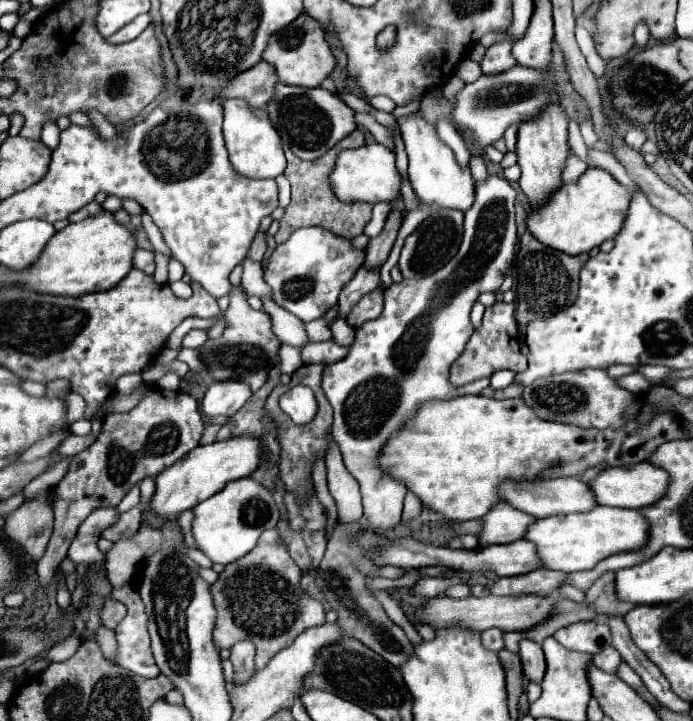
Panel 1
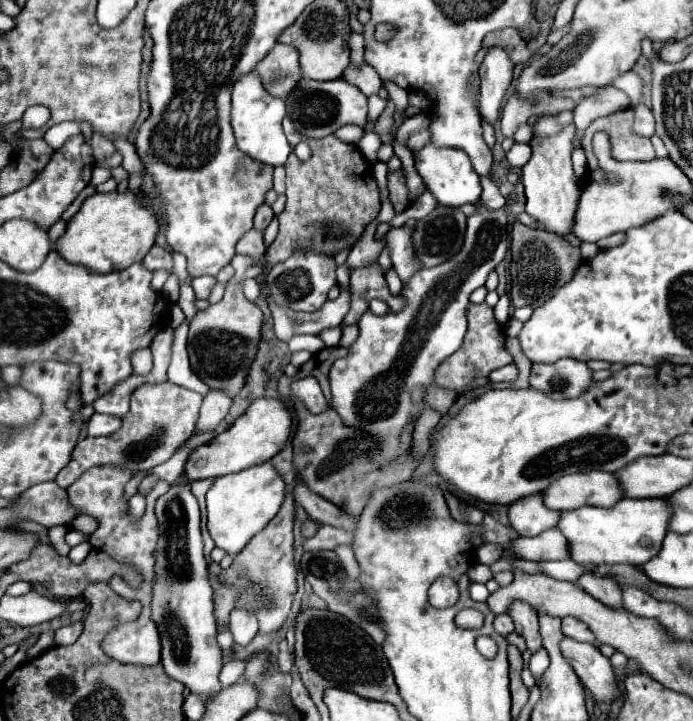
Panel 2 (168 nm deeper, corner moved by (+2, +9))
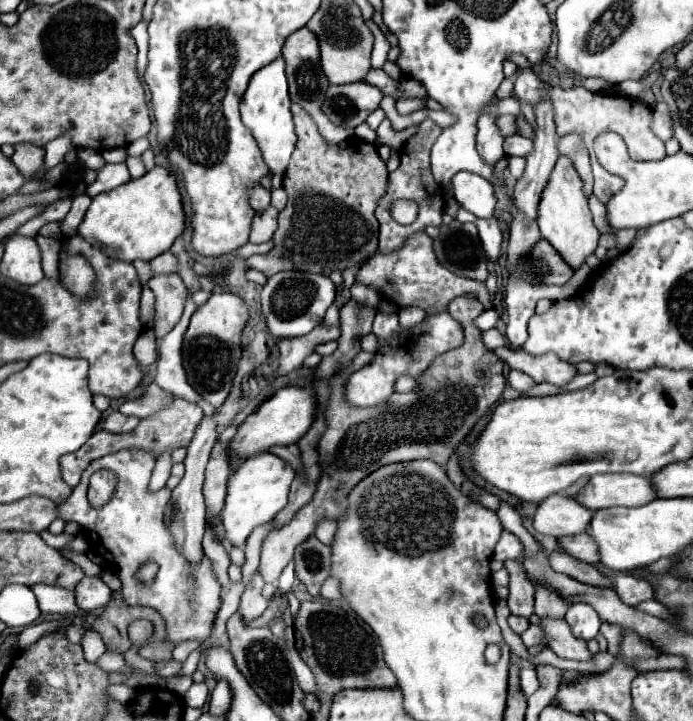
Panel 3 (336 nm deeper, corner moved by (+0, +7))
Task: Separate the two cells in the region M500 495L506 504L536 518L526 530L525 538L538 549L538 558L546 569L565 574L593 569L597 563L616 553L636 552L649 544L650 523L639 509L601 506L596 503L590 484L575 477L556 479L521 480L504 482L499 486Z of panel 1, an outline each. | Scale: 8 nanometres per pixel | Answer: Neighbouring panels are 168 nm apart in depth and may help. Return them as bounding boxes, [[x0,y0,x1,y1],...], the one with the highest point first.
[[499,477,595,519],[525,504,650,574]]

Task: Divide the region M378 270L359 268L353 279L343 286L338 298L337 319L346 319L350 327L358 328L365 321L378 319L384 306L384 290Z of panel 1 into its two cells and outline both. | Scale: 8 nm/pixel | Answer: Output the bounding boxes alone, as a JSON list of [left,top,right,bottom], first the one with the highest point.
[[337,266,382,319],[346,287,384,328]]

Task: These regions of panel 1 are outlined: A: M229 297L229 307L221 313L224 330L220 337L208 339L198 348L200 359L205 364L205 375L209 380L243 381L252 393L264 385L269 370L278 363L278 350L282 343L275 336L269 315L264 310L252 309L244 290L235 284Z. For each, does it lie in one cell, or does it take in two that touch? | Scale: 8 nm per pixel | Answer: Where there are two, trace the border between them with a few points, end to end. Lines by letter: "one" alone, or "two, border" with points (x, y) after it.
A: one

